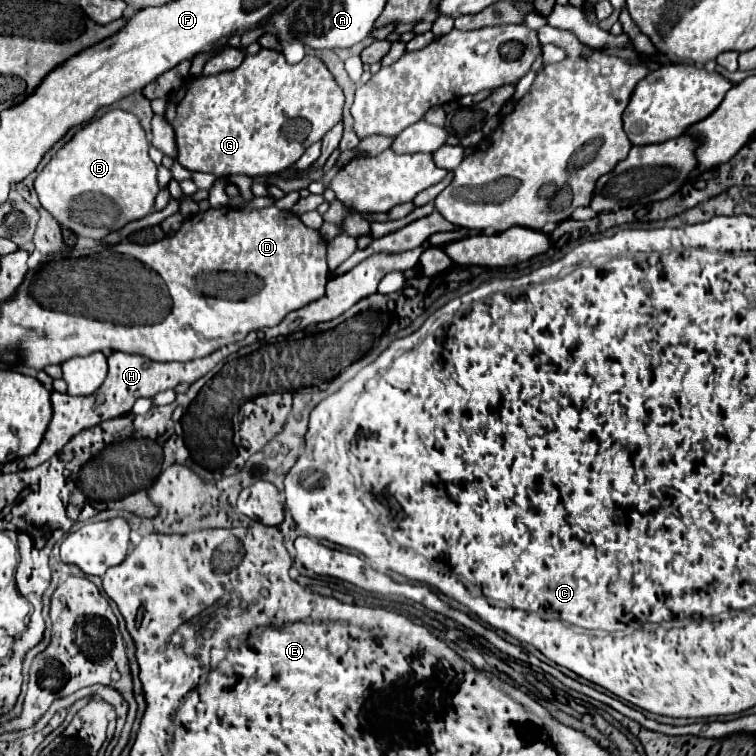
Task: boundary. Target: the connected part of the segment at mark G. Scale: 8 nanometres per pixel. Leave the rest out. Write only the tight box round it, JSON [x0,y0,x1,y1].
[166,49,344,175]

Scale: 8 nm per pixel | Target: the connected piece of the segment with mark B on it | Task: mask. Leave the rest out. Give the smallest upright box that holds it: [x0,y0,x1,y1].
[34,109,160,241]

